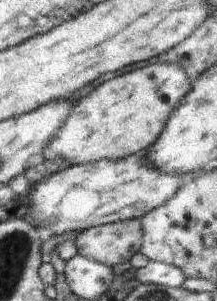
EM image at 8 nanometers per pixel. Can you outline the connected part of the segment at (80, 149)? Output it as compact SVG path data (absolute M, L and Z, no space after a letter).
M151 63L113 77L79 100L57 137L44 153L60 156L67 168L101 159L125 159L155 144L169 117L181 105L192 84L177 63Z

